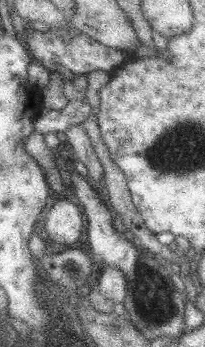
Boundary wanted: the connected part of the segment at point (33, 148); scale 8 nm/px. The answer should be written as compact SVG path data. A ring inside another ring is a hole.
M31 132L24 141L24 150L37 160L51 193L62 193L63 181L61 181L57 166L51 159L51 151L43 140L43 134Z

